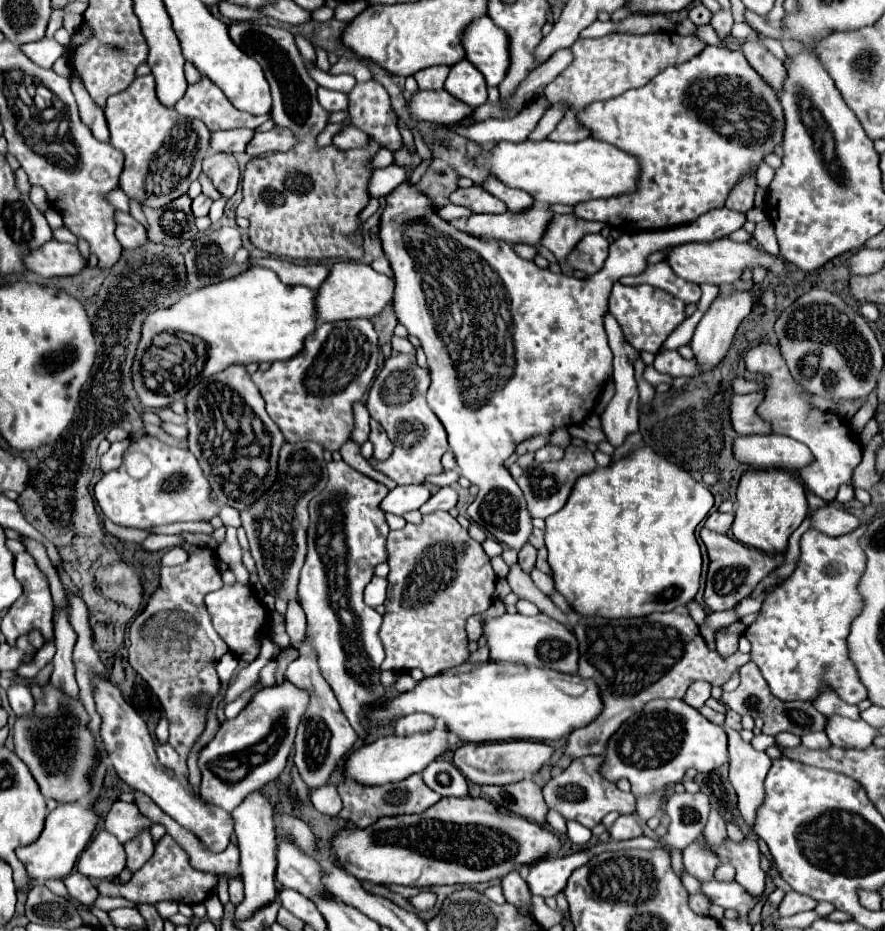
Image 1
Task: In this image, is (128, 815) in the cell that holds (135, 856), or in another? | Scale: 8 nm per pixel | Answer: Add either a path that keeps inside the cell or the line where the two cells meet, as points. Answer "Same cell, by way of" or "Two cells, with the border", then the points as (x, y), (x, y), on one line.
Two cells, with the border (124, 846), (125, 843), (129, 843), (131, 839), (135, 839), (140, 833), (142, 833), (143, 830), (150, 828)

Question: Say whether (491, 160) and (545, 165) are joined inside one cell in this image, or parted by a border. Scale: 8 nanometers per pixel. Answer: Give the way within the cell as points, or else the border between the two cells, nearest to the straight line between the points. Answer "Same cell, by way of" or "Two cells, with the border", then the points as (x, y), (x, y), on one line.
Same cell, by way of (518, 165)

